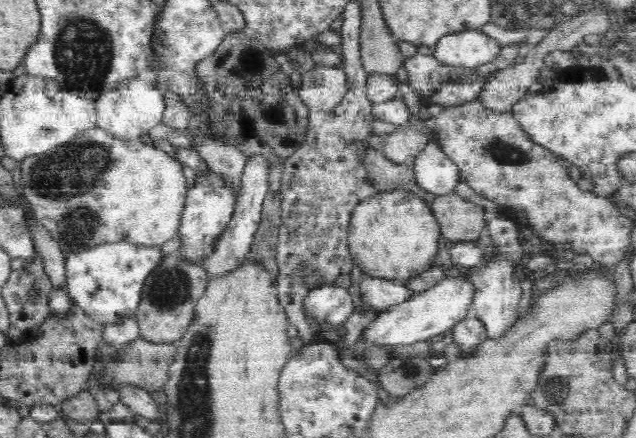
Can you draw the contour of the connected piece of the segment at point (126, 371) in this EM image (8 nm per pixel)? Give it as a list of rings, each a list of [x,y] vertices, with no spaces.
[[[139,337],[130,343],[121,345],[119,360],[114,360],[105,365],[105,373],[97,387],[107,386],[116,387],[116,383],[133,383],[142,386],[146,391],[152,393],[156,390],[163,389],[170,364],[175,360],[177,343],[159,344],[150,343],[144,338]]]

